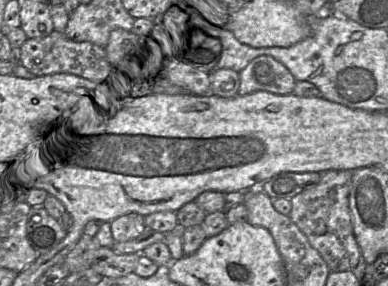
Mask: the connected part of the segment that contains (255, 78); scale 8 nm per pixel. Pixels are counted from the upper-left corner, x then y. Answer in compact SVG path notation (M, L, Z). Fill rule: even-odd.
M259 55L239 73L239 95L256 91L286 95L294 91L296 80L291 72L270 55Z

